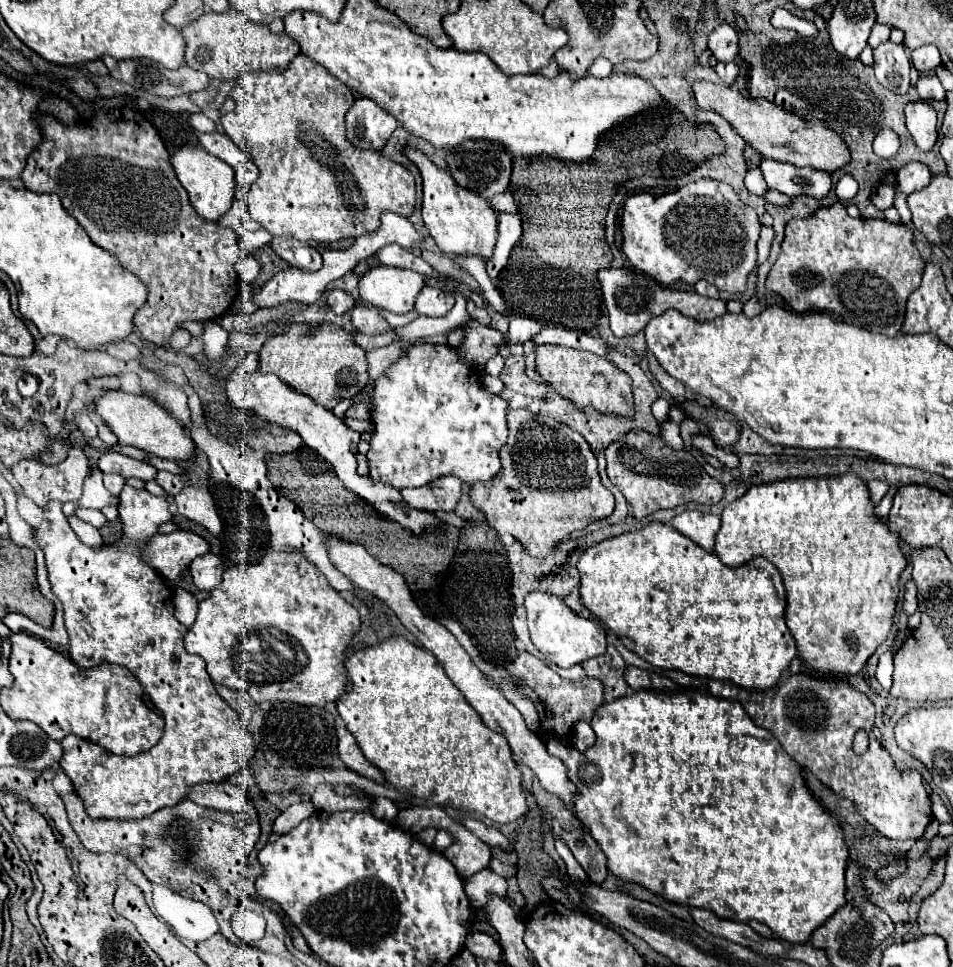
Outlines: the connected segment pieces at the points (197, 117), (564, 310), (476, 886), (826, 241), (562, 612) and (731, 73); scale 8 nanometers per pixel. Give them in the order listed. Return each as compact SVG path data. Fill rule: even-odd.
M192 114L190 116L190 124L198 130L198 132L216 132L216 124L206 118L204 114Z
M520 238L520 242L510 252L506 268L496 280L498 290L506 300L508 314L532 318L542 326L562 326L590 334L598 326L598 318L604 306L598 286L598 270L572 262L564 262L560 266L556 262L538 270L538 254L522 252L526 250L526 246L530 246L530 242L526 242L526 238Z
M484 868L484 870L472 874L470 878L464 880L466 896L470 898L470 904L476 908L484 908L490 892L498 894L498 896L506 896L506 888L508 888L506 878L498 876L490 868Z
M836 202L834 206L818 208L808 218L796 218L786 224L782 252L766 278L766 288L780 294L796 312L828 310L840 314L848 324L896 336L904 322L906 300L918 288L924 264L914 244L912 228L880 218L850 218L846 208Z
M530 592L524 600L526 620L530 628L530 638L534 646L544 654L544 658L560 668L570 668L582 664L588 658L606 652L606 630L596 618L584 618L574 614L562 598L548 592Z
M718 62L718 66L716 66L714 70L716 70L716 74L722 78L722 82L728 84L728 86L738 78L738 64L736 64L736 62L730 62L730 64Z

